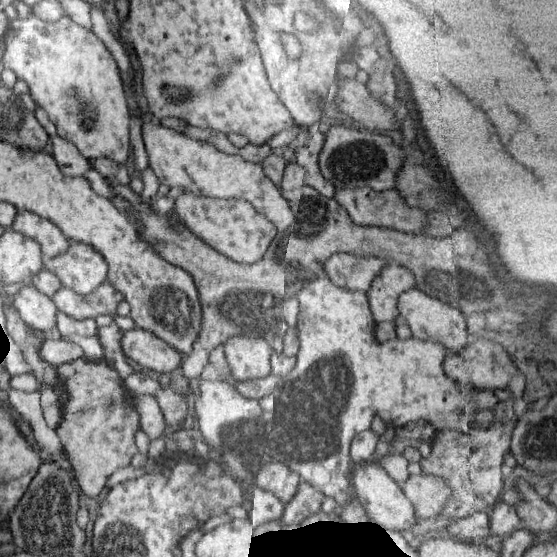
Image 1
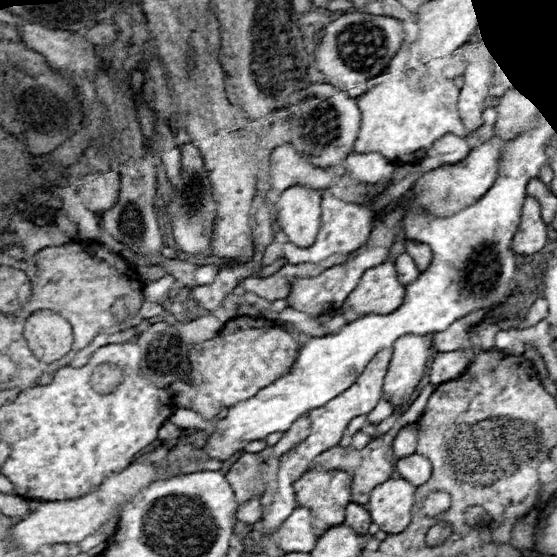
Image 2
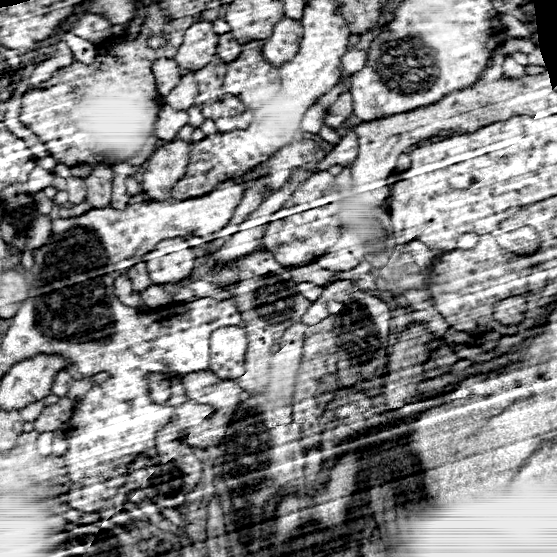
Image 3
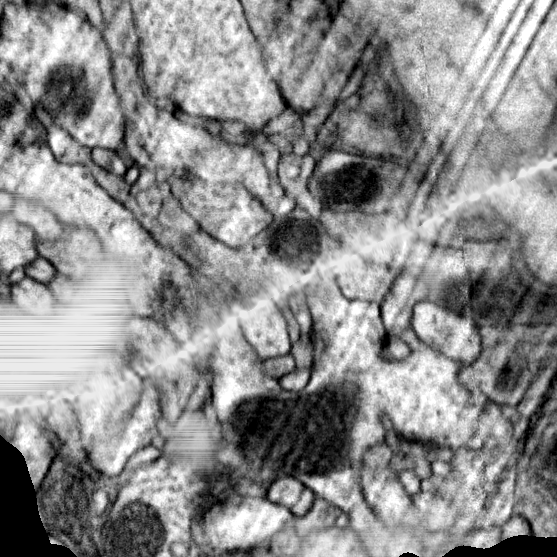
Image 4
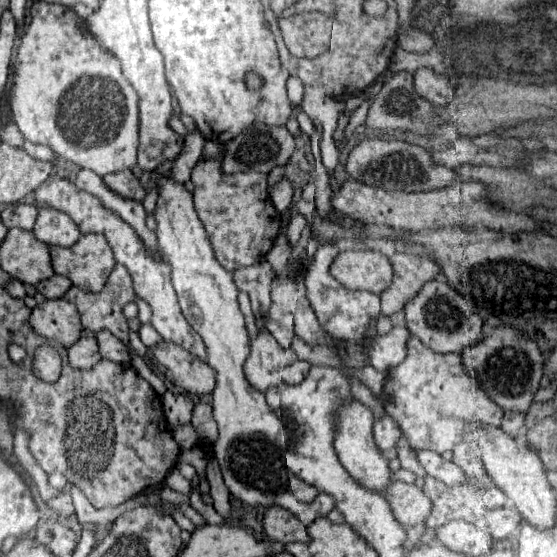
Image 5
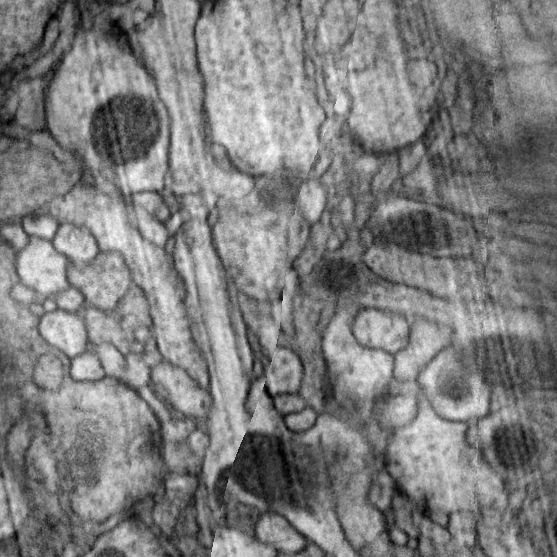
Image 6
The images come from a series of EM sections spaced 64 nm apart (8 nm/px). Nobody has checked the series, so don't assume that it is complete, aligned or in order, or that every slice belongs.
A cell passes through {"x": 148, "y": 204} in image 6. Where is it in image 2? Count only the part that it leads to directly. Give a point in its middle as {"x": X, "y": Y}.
{"x": 245, "y": 477}

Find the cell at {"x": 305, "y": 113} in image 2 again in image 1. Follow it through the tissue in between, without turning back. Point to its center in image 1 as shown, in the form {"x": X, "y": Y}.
{"x": 429, "y": 320}

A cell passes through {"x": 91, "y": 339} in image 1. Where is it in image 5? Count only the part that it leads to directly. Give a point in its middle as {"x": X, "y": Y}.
{"x": 137, "y": 347}

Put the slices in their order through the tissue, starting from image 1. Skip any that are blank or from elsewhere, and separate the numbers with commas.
1, 4, 3, 6, 5, 2

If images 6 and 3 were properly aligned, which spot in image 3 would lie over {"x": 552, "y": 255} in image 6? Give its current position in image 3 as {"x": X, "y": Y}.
{"x": 362, "y": 480}

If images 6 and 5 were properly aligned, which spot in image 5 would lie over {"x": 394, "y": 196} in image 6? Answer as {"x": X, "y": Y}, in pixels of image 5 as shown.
{"x": 360, "y": 138}

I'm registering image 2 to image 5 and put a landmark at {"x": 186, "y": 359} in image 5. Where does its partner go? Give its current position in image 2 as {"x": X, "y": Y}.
{"x": 394, "y": 371}

